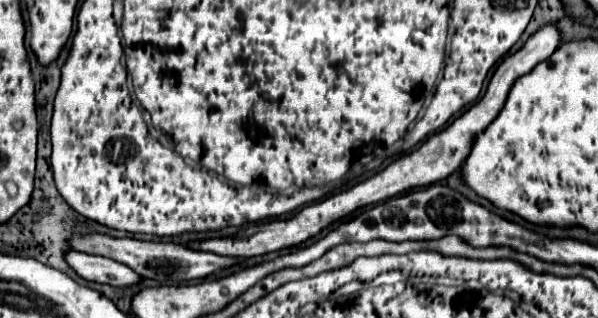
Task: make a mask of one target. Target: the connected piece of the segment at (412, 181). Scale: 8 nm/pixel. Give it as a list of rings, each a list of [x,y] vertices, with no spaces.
[[[548,23],[544,27],[540,27],[522,49],[518,49],[516,53],[512,53],[510,57],[506,57],[494,71],[488,89],[484,93],[484,97],[472,105],[470,109],[466,109],[460,117],[456,117],[446,129],[434,133],[426,143],[422,143],[416,151],[396,159],[394,163],[390,163],[384,171],[380,171],[378,175],[338,193],[332,195],[328,199],[322,199],[318,203],[312,203],[304,209],[300,209],[292,219],[286,221],[272,221],[272,223],[264,223],[264,225],[254,225],[254,227],[244,227],[236,233],[236,237],[228,237],[228,239],[208,239],[208,241],[200,241],[200,243],[190,243],[192,249],[202,249],[202,251],[214,251],[218,255],[232,255],[232,257],[256,257],[256,255],[268,255],[274,251],[282,251],[282,249],[290,249],[290,247],[298,247],[308,239],[318,237],[328,225],[332,225],[334,221],[340,221],[348,215],[352,215],[354,211],[368,207],[368,205],[376,205],[382,203],[386,199],[392,199],[400,193],[406,193],[410,189],[420,189],[420,187],[428,187],[434,185],[442,179],[446,179],[448,175],[452,175],[464,161],[464,157],[470,151],[472,139],[482,133],[500,113],[500,109],[506,103],[506,97],[510,93],[510,87],[514,85],[514,81],[532,71],[532,67],[536,67],[540,61],[548,59],[560,45],[560,31],[556,25]]]

